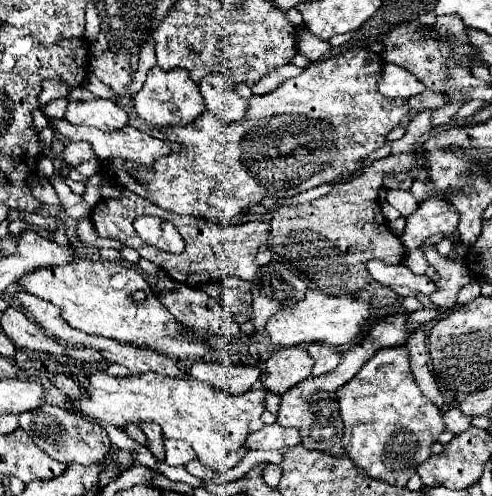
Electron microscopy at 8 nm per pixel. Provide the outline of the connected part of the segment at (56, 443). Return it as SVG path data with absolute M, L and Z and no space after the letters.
M44 404L44 408L36 408L36 410L20 414L20 428L28 432L30 438L36 442L36 446L42 448L48 456L66 464L70 462L94 464L94 462L104 460L104 456L110 450L110 440L98 424L52 404Z

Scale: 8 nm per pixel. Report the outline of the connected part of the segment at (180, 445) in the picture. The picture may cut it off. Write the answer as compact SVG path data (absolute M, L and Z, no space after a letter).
M164 440L164 450L166 450L166 464L170 466L184 466L192 458L196 458L192 446L184 444L182 440Z

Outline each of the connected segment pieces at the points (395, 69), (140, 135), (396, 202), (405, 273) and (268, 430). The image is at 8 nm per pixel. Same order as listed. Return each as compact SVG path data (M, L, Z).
M384 64L382 78L378 82L378 90L386 98L410 98L420 92L424 92L424 84L412 76L406 68L400 68L398 64Z
M50 120L50 126L54 130L58 130L62 136L70 138L70 140L84 140L84 142L90 142L94 146L94 152L100 160L108 160L108 158L122 158L122 160L132 160L136 164L142 164L146 168L152 168L152 164L160 158L160 156L168 156L172 152L180 152L184 146L178 144L178 142L164 142L164 140L158 140L158 138L152 138L152 136L146 136L146 132L138 130L138 128L124 128L122 132L102 132L98 128L90 128L90 126L74 126L66 120Z
M388 190L386 200L388 200L388 202L390 202L404 218L408 218L410 212L418 208L418 204L414 202L412 192L404 192L404 190Z
M370 260L366 264L366 268L376 282L392 288L402 298L406 298L406 296L412 296L412 298L426 296L428 298L438 290L438 286L432 278L428 278L426 274L422 274L422 276L412 274L404 264L390 266L390 264L384 264L382 260Z
M270 424L258 432L252 432L244 444L248 444L248 448L252 450L280 450L280 448L300 446L300 432L296 432L296 428Z

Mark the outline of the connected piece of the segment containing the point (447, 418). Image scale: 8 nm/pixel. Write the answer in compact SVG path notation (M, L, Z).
M450 408L442 416L444 416L444 422L446 422L446 430L450 430L454 434L460 434L460 432L470 428L470 416L464 416L460 412L460 408Z

